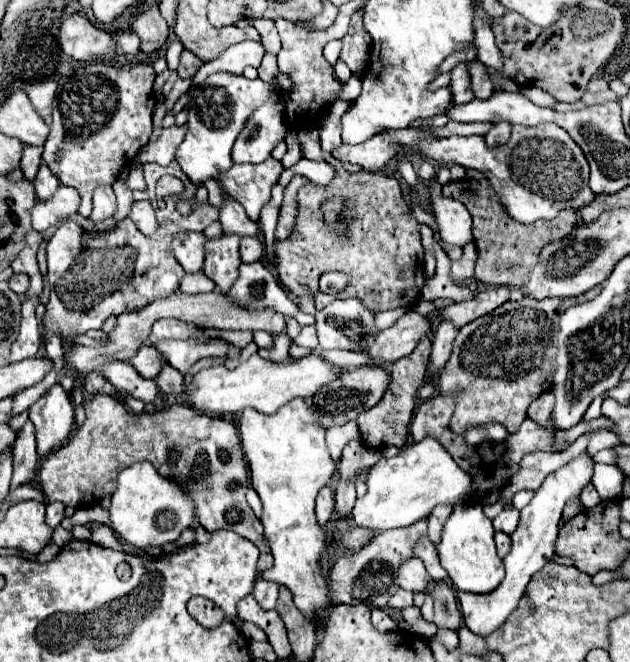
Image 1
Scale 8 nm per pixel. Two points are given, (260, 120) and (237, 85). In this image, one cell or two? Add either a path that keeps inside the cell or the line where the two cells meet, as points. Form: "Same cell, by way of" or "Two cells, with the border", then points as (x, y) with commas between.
Two cells, with the border (234, 164), (232, 148), (237, 137), (241, 134), (247, 119), (274, 92)

